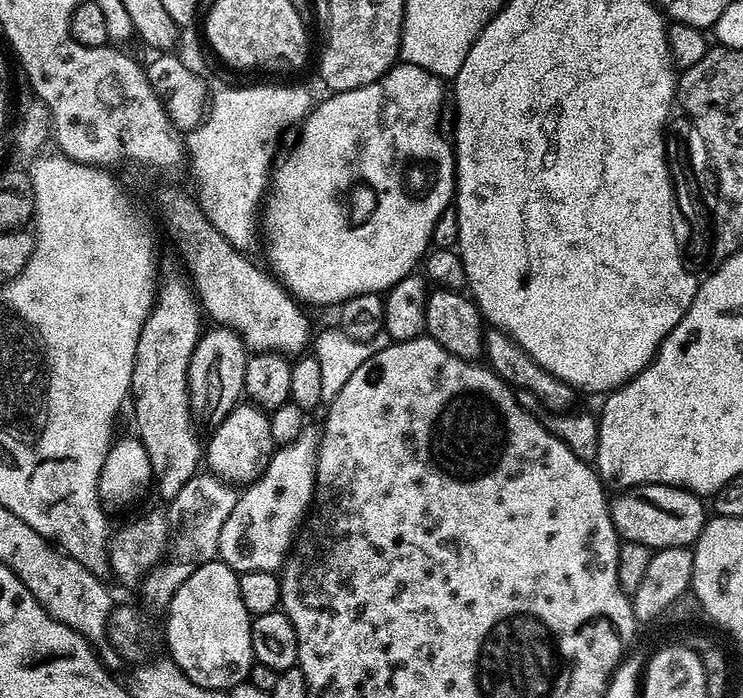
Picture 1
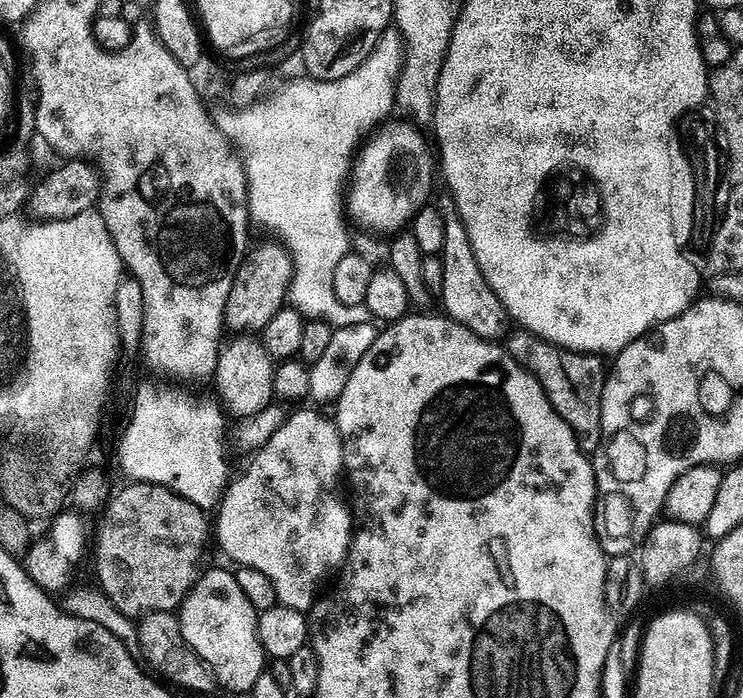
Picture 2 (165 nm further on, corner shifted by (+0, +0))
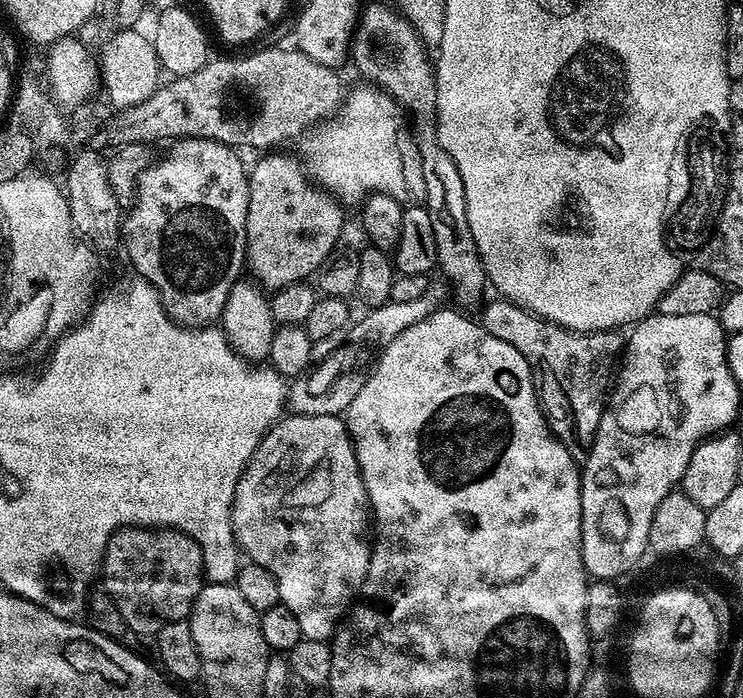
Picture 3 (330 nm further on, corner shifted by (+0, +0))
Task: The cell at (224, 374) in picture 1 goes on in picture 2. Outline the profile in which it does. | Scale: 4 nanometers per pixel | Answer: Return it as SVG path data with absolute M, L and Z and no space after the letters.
M255 248L241 260L230 286L230 294L226 298L224 327L228 332L234 332L232 334L263 333L266 322L270 322L270 318L274 318L274 314L278 314L278 310L286 304L286 289L290 279L289 261L272 248Z

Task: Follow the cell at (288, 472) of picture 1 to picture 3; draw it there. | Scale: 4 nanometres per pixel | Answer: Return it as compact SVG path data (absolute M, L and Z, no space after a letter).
M295 414L285 415L277 420L262 438L258 450L250 458L250 462L238 482L232 503L232 529L236 543L240 545L241 553L251 563L266 566L266 570L270 570L270 574L274 574L274 582L278 582L280 603L288 607L290 614L294 614L294 618L298 618L301 637L305 640L331 641L332 633L336 631L336 625L344 619L348 609L360 595L360 588L364 585L372 553L368 495L364 489L362 474L358 470L358 458L348 433L347 423L338 416L298 416Z

